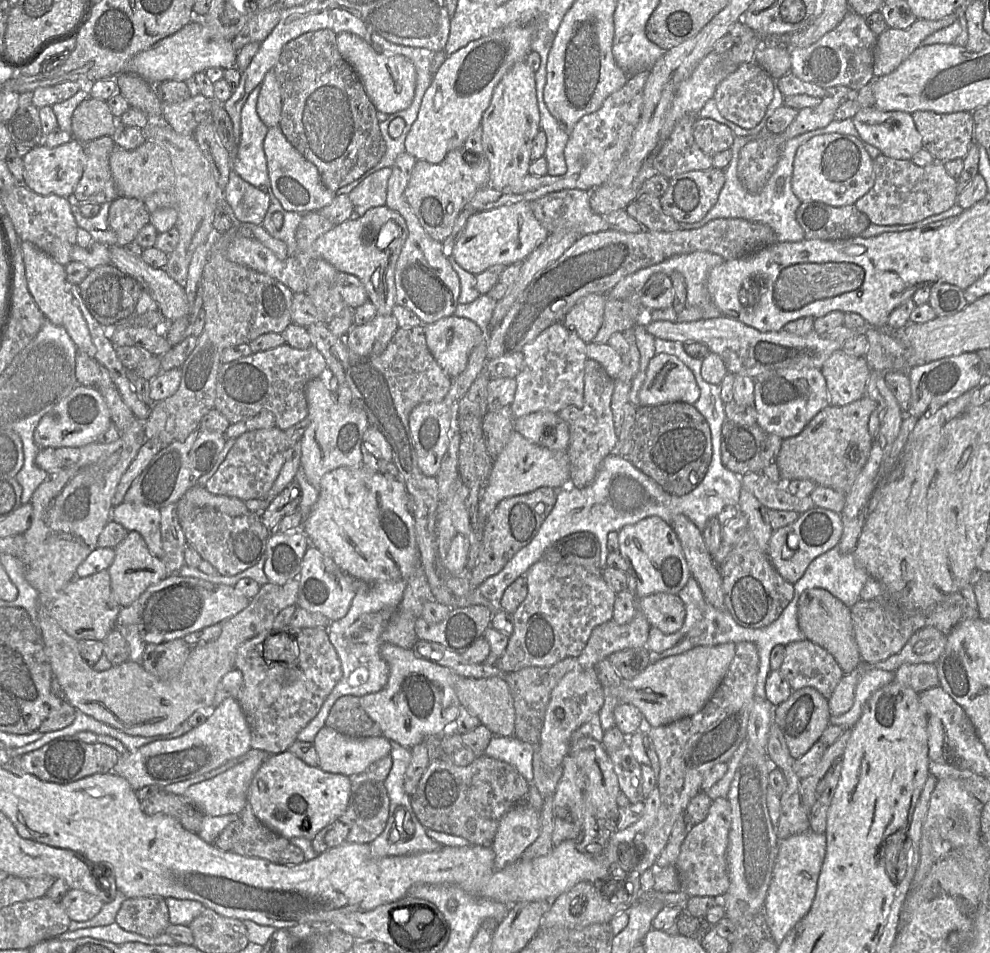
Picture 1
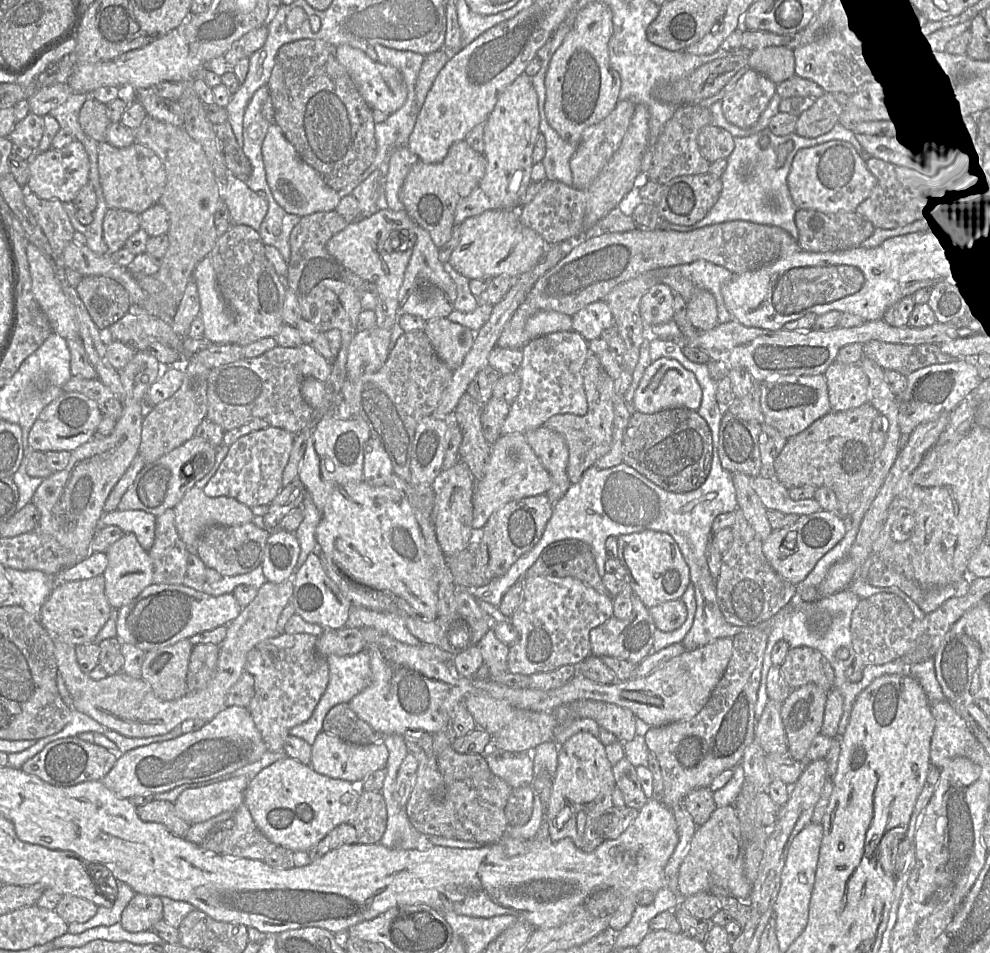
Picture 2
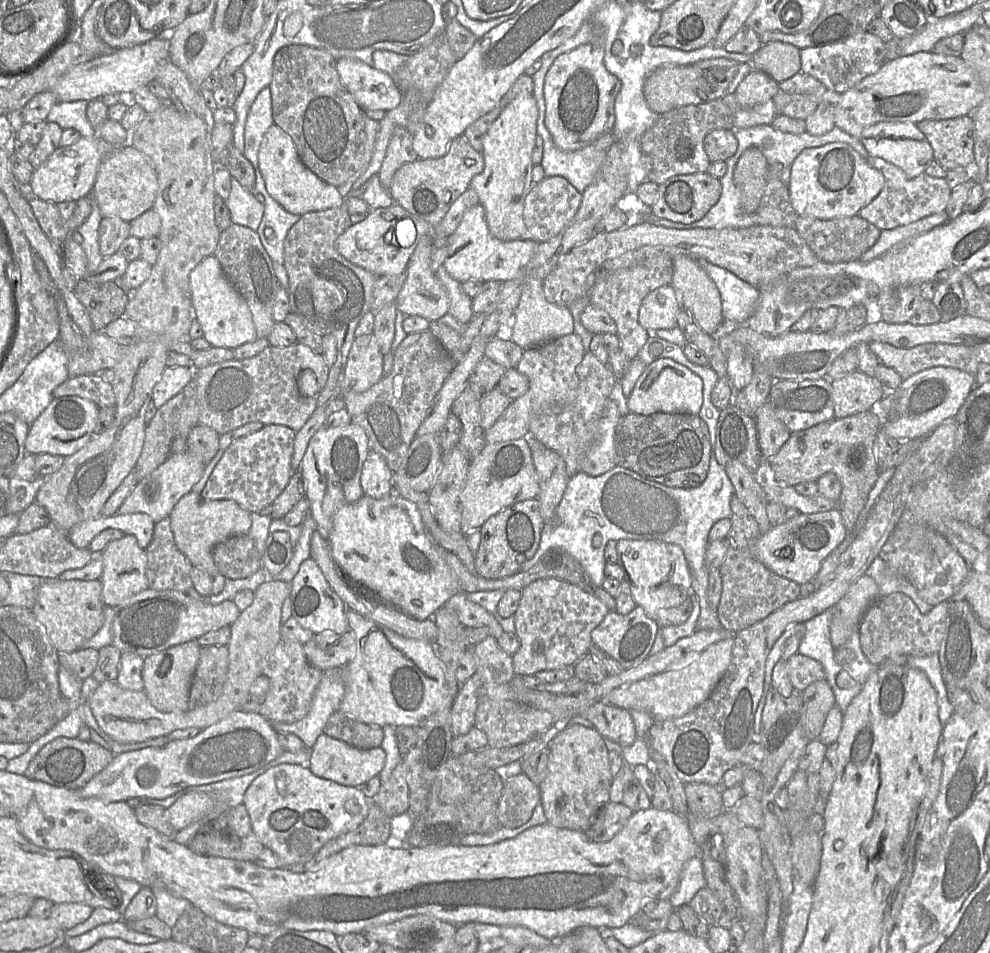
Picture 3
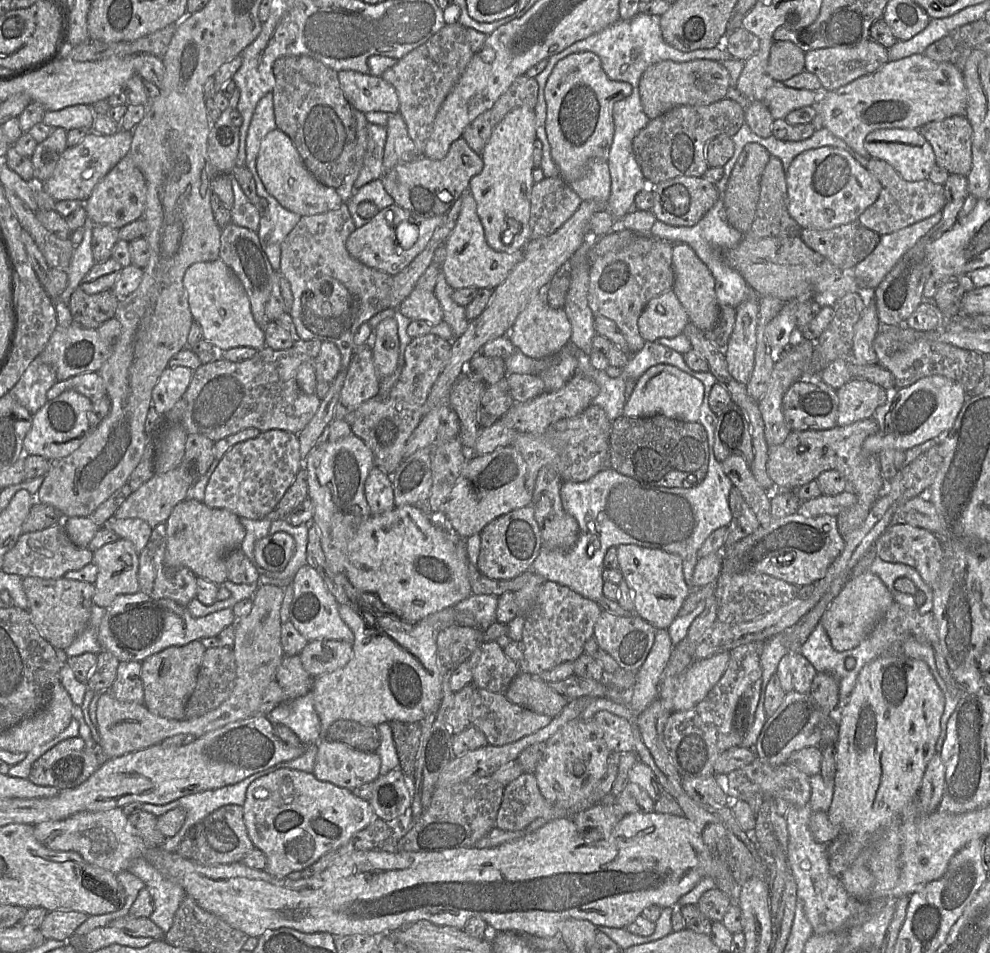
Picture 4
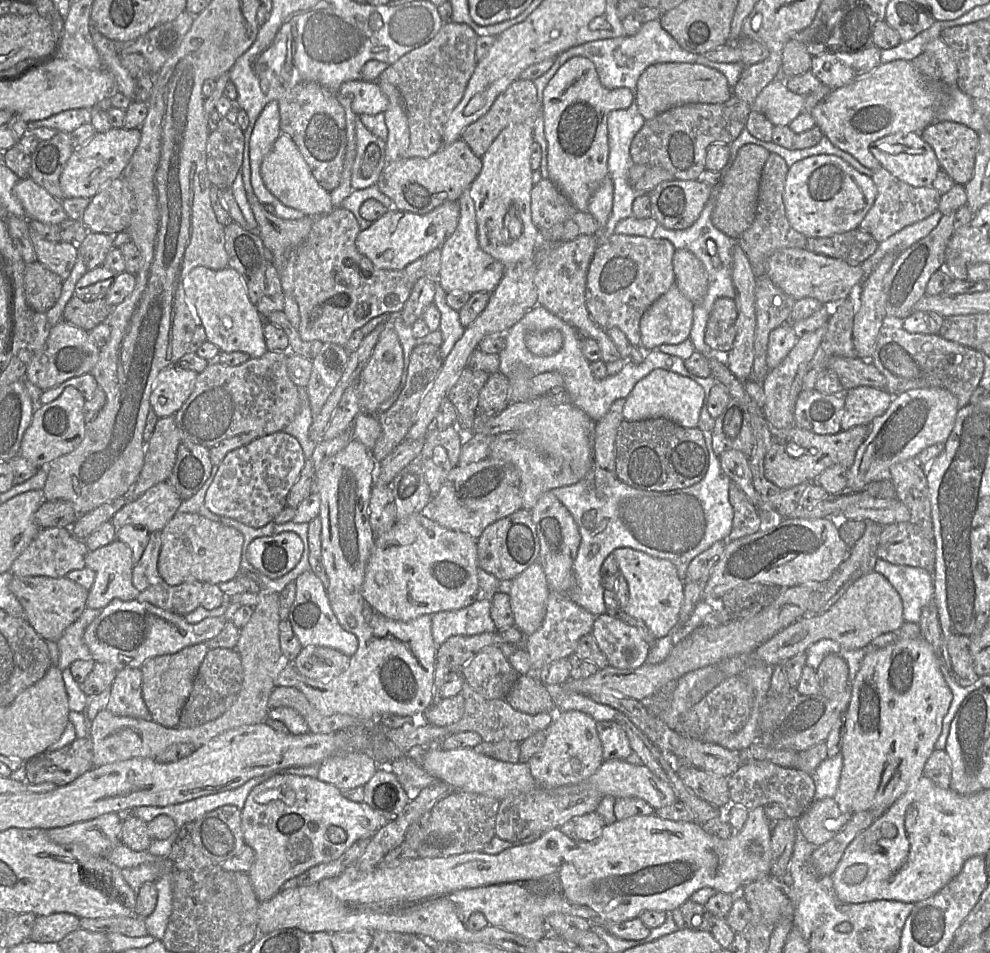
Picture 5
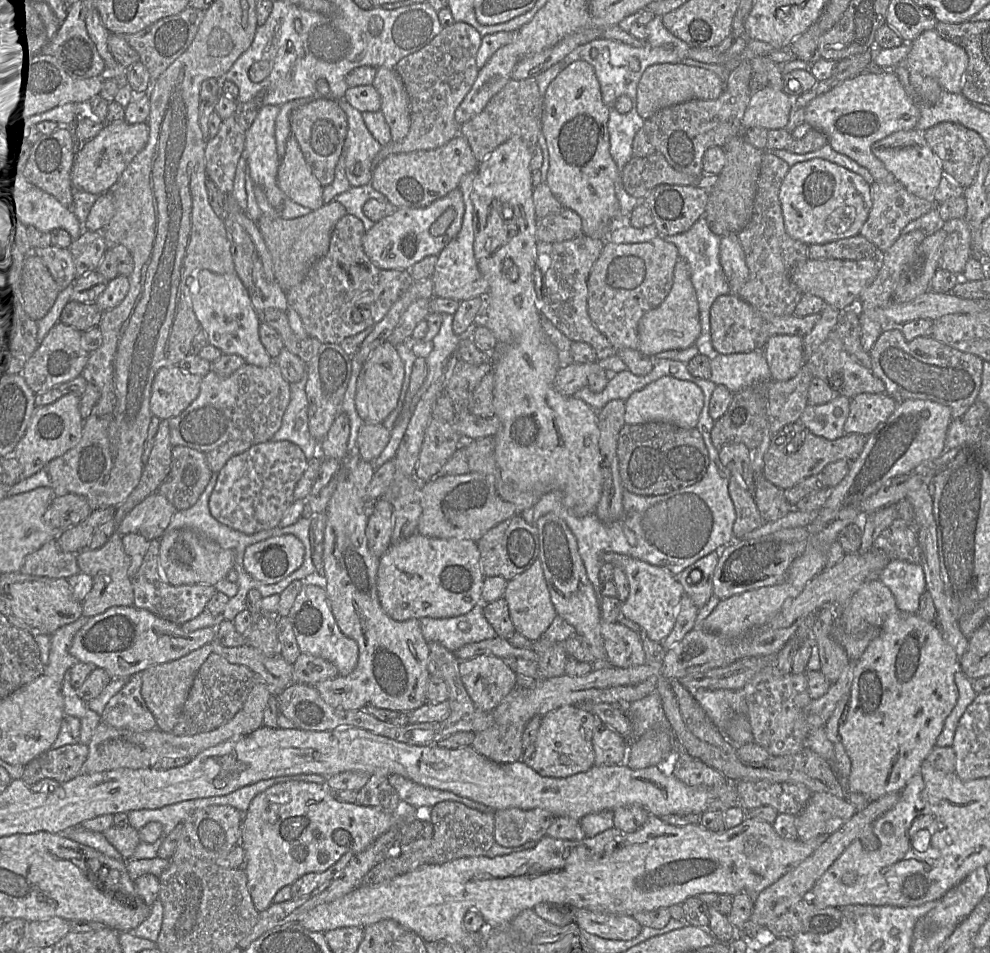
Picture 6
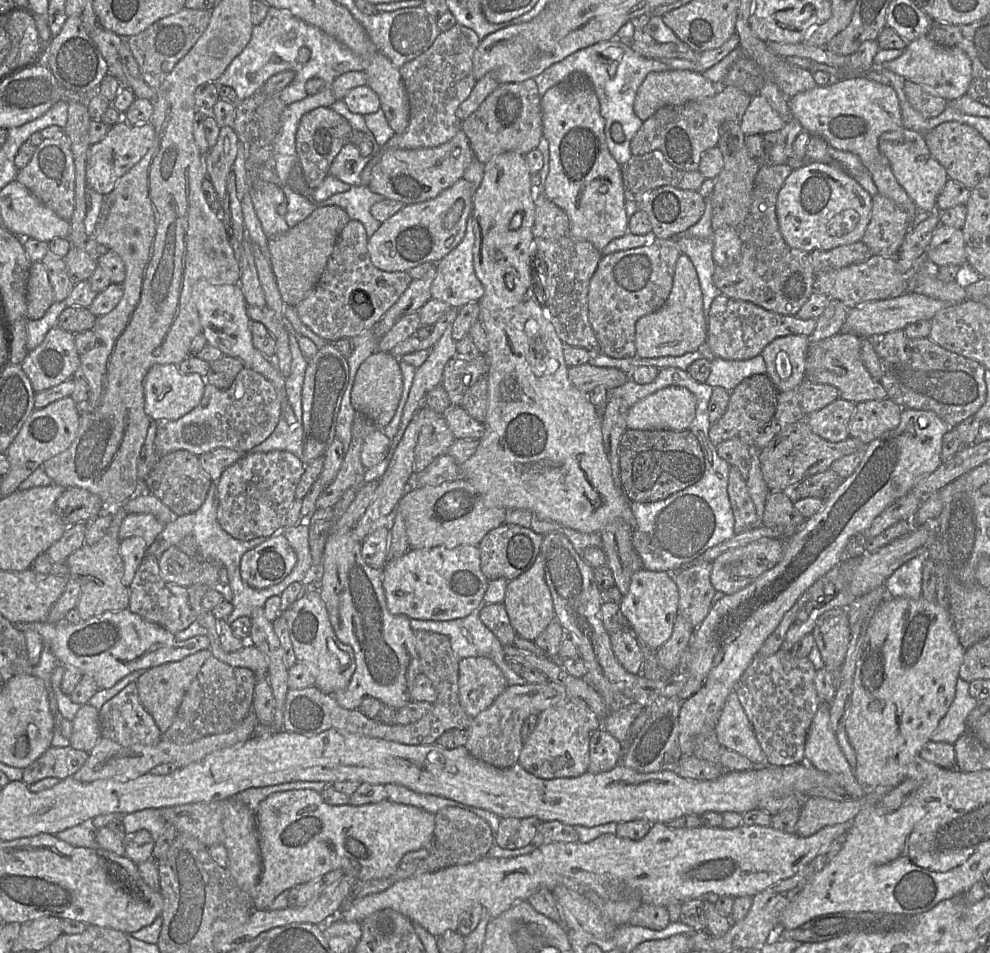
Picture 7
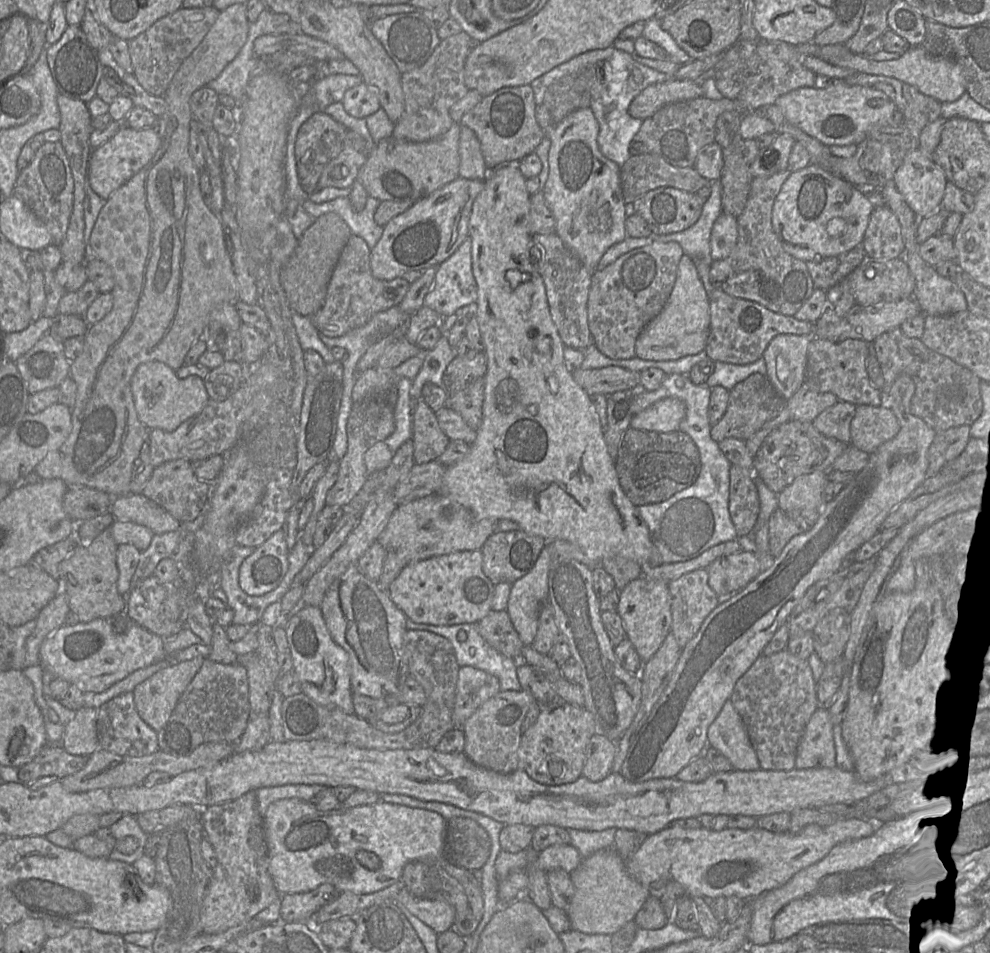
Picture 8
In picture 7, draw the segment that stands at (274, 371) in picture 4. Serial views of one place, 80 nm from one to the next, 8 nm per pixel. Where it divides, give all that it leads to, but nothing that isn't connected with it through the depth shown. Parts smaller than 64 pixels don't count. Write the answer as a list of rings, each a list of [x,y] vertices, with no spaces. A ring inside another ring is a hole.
[[[244,367],[232,385],[220,390],[206,383],[200,404],[175,421],[157,422],[154,447],[161,457],[177,450],[201,456],[217,448],[249,453],[266,440],[276,428],[281,404],[272,383],[260,373]]]

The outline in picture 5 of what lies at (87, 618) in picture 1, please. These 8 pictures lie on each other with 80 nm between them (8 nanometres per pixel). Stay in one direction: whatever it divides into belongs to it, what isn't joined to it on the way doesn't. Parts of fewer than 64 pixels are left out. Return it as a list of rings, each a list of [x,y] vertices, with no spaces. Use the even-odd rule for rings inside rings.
[[[14,576],[9,584],[9,589],[24,609],[25,619],[45,641],[57,642],[61,638],[65,629],[74,623],[87,608],[86,603],[89,590],[66,577],[51,578],[44,576]]]

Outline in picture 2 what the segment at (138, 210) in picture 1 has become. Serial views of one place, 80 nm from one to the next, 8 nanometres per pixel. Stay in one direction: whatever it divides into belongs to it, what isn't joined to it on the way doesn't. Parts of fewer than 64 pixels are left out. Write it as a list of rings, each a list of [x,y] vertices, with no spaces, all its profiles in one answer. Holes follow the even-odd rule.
[[[109,208],[103,220],[103,238],[110,254],[124,247],[127,239],[140,229],[141,214]]]

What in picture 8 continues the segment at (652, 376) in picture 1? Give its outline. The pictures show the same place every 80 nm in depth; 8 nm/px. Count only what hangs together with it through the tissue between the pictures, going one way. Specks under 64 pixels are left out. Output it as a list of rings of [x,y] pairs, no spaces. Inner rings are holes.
[[[667,397],[634,414],[630,421],[630,428],[658,433],[675,432],[679,430],[685,414],[684,402],[678,398]]]

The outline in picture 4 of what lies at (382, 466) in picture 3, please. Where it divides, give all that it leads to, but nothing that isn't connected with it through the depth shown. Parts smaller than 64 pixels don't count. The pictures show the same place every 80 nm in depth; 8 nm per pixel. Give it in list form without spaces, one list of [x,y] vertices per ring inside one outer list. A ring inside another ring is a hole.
[[[376,465],[365,480],[364,492],[372,515],[380,515],[396,507],[390,475]]]

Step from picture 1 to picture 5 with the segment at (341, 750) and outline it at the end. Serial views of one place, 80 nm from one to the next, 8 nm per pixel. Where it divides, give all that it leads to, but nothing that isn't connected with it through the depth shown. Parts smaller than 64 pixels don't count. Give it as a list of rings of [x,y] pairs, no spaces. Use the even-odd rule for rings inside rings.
[[[342,752],[319,765],[317,779],[341,791],[350,790],[368,783],[378,768],[376,761],[365,752]]]

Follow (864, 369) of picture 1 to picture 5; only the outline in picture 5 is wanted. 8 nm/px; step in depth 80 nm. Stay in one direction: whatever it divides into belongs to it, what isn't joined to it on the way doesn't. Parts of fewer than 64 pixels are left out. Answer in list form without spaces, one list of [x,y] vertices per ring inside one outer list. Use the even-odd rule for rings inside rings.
[[[859,386],[843,394],[845,405],[841,419],[841,429],[848,430],[872,421],[889,408],[893,395],[886,389]]]

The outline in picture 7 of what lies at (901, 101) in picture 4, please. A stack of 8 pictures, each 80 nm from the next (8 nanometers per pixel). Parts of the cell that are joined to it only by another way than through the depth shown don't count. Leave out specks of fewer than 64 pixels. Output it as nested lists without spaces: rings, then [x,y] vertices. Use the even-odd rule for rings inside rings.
[[[851,76],[828,86],[816,86],[788,99],[790,114],[811,135],[820,136],[829,146],[856,154],[870,173],[878,194],[899,204],[908,213],[919,212],[915,203],[892,173],[887,158],[879,151],[881,135],[902,127],[898,96],[890,86],[864,76]]]

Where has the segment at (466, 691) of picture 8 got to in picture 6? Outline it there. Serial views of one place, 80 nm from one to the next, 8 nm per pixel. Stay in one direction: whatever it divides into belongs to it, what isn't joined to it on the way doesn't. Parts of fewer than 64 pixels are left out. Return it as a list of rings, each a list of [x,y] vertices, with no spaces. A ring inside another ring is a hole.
[[[493,655],[459,661],[459,670],[469,697],[484,711],[492,711],[517,687],[517,673]]]

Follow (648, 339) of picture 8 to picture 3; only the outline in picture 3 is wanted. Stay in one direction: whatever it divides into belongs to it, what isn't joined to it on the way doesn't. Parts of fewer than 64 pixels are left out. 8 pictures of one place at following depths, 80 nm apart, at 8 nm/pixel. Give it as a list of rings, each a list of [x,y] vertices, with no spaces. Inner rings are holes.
[[[672,284],[661,286],[650,292],[639,309],[639,323],[649,333],[677,326],[677,315],[681,304]]]

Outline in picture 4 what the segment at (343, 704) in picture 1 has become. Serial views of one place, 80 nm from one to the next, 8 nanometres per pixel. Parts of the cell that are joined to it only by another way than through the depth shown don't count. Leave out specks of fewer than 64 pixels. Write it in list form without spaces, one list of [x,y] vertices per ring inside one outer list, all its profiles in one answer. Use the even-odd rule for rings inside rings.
[[[345,719],[332,723],[327,729],[325,737],[332,741],[345,743],[363,752],[375,752],[380,744],[376,726]]]

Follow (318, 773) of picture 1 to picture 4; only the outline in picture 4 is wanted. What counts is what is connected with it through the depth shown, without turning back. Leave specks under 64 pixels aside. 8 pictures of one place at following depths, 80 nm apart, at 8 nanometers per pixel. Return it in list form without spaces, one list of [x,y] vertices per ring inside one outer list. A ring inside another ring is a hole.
[[[281,768],[260,777],[249,785],[246,792],[245,803],[243,805],[243,816],[251,841],[253,842],[254,846],[263,851],[267,857],[267,865],[264,870],[270,875],[281,879],[286,878],[294,871],[304,870],[305,868],[314,864],[326,853],[337,850],[341,846],[345,845],[354,834],[364,829],[371,823],[371,821],[375,818],[375,813],[370,806],[369,801],[355,796],[351,790],[338,787],[330,782],[320,781],[314,776],[313,773],[289,768]]]

